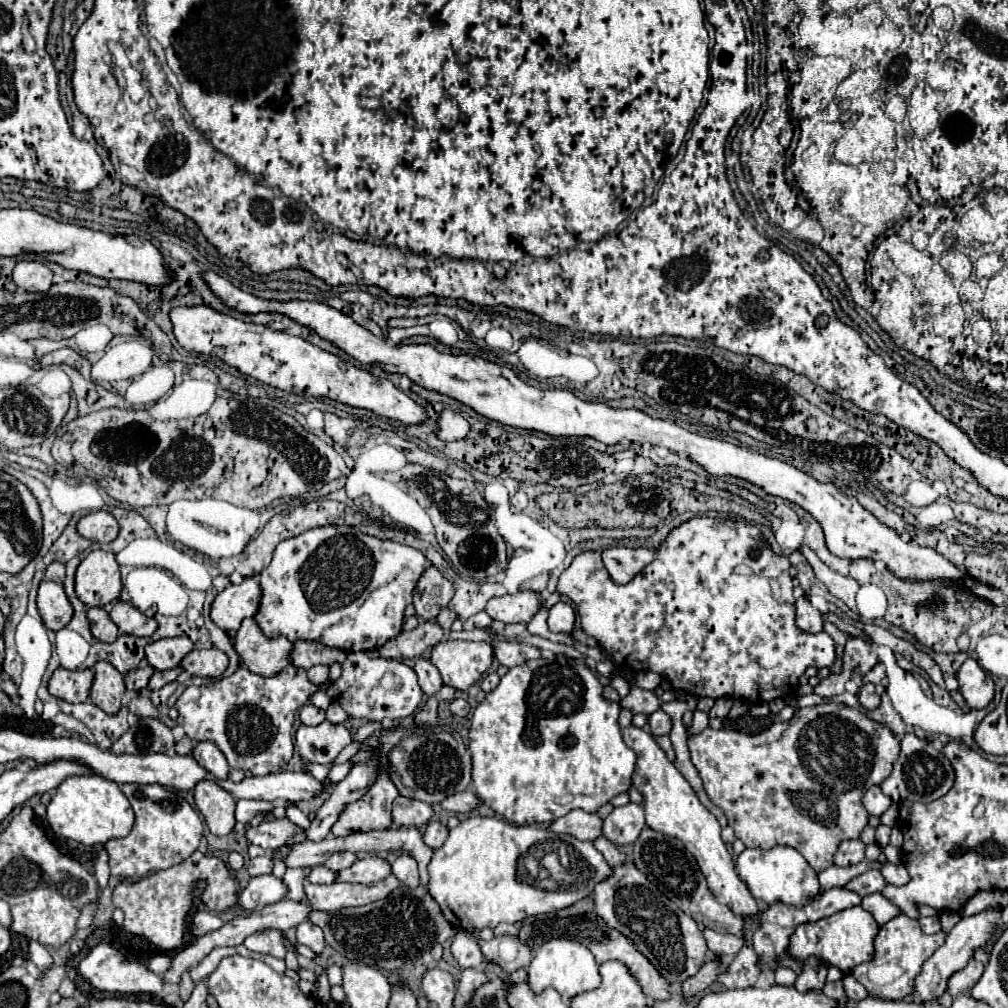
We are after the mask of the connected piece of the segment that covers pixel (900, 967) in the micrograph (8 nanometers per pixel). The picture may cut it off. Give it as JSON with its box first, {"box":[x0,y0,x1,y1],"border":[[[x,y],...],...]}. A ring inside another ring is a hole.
{"box":[852,914,946,1000],"border":[[[904,914],[894,916],[884,926],[880,926],[880,932],[876,936],[876,954],[870,962],[858,964],[852,970],[852,976],[870,992],[870,996],[878,996],[884,1000],[902,1000],[914,992],[914,978],[918,976],[918,970],[922,964],[944,944],[946,934],[924,934],[918,926],[918,920],[912,920]]]}

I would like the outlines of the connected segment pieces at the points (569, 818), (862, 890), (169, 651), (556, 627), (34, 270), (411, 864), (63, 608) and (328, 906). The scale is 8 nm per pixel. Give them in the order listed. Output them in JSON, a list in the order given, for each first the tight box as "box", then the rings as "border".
[{"box":[548,810,602,840],"border":[[[572,810],[548,826],[554,834],[570,834],[578,840],[596,840],[600,836],[602,820],[598,814],[588,814],[584,810]]]},{"box":[846,870,886,896],"border":[[[868,870],[866,874],[854,878],[846,886],[848,886],[848,890],[858,892],[860,896],[868,896],[868,894],[874,894],[874,892],[882,892],[882,888],[886,886],[886,880],[880,874],[880,870]]]},{"box":[146,638,194,670],"border":[[[162,638],[146,646],[146,660],[154,670],[170,670],[194,648],[190,638]]]},{"box":[548,602,576,632],"border":[[[558,602],[550,608],[548,628],[550,628],[550,632],[572,632],[574,620],[576,620],[574,608],[566,602]]]},{"box":[12,262,52,292],"border":[[[18,262],[12,278],[14,284],[26,292],[46,292],[52,286],[52,272],[42,262]]]},{"box":[392,854,418,888],"border":[[[400,854],[396,858],[396,862],[392,864],[392,874],[408,888],[418,886],[418,866],[416,866],[416,860],[408,854]]]},{"box":[38,580,72,630],"border":[[[42,580],[38,588],[38,610],[48,630],[64,628],[72,618],[72,604],[64,594],[64,586],[60,582]]]},{"box":[306,874,400,912],"border":[[[390,874],[384,882],[376,882],[372,886],[346,884],[346,882],[334,882],[328,886],[308,884],[306,894],[308,894],[308,902],[312,904],[314,910],[334,912],[334,910],[342,910],[342,908],[350,908],[350,906],[364,906],[368,902],[382,900],[399,885],[400,882]]]}]

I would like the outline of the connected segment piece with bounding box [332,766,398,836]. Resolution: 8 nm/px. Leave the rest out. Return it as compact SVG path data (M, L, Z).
M378 766L376 780L368 788L368 792L352 802L346 804L340 812L336 824L332 826L334 836L348 836L352 832L368 832L368 830L384 830L390 826L390 808L392 800L398 796L390 774Z

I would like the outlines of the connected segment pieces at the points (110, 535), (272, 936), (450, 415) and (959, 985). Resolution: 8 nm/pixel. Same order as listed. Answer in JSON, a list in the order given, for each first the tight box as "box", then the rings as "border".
[{"box":[76,510,118,542],"border":[[[98,510],[82,516],[76,524],[76,530],[90,542],[112,542],[118,534],[118,522],[110,512]]]},{"box":[244,930,286,958],"border":[[[264,930],[264,932],[256,932],[252,936],[248,936],[244,940],[244,946],[252,952],[260,952],[260,954],[270,954],[276,958],[284,958],[286,956],[286,946],[284,946],[284,936],[280,930]]]},{"box":[436,410,470,442],"border":[[[444,410],[444,412],[440,414],[436,438],[440,438],[442,442],[452,442],[452,440],[466,438],[468,432],[470,432],[470,424],[468,424],[458,412]]]},{"box":[948,958,984,996],"border":[[[972,958],[966,968],[962,968],[960,972],[956,972],[956,974],[950,976],[950,980],[948,980],[948,992],[952,996],[958,996],[958,994],[970,990],[980,980],[982,970],[984,970],[982,962],[978,962],[978,960]]]}]

